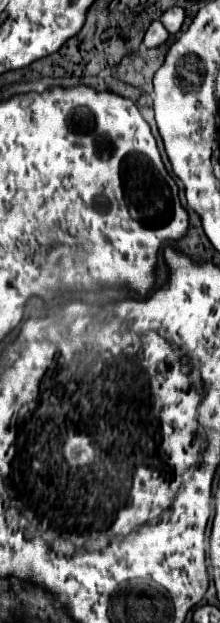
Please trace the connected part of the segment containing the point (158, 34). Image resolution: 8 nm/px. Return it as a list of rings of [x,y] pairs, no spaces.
[[[152,21],[152,25],[148,27],[146,35],[144,35],[144,45],[146,47],[158,47],[162,43],[166,43],[170,37],[170,33],[162,27],[160,21]]]

